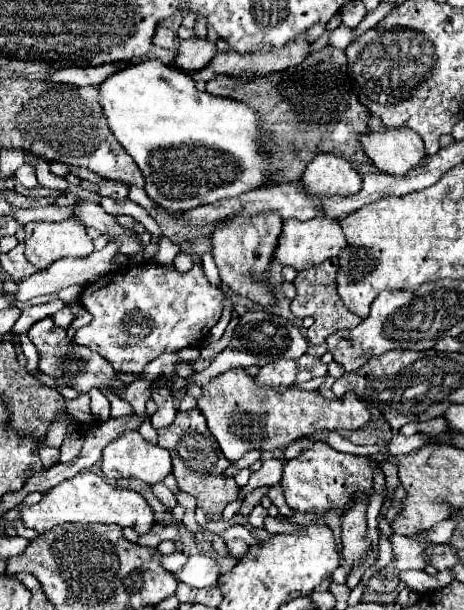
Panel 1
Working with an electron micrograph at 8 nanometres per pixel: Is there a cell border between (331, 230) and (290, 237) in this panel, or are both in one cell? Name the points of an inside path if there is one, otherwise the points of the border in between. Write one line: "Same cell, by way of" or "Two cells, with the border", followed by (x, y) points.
Same cell, by way of (310, 230)

